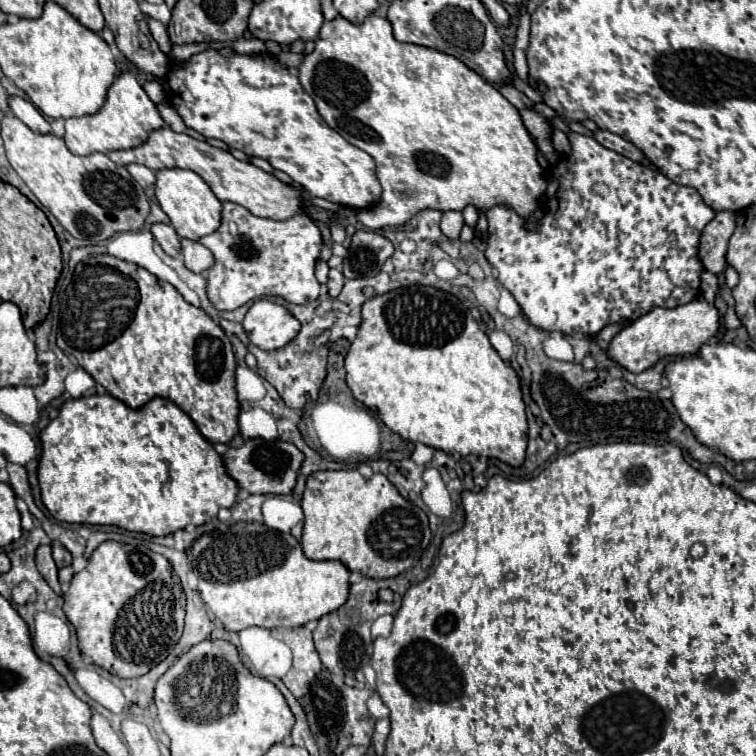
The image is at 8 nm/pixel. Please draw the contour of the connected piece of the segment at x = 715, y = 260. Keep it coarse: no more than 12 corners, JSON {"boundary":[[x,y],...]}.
{"boundary":[[720,211],[704,227],[700,259],[706,271],[726,269],[736,217]]}

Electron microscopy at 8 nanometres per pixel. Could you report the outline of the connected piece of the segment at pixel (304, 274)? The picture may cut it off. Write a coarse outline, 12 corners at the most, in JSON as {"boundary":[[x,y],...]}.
{"boundary":[[224,203],[200,239],[208,297],[310,303],[322,235],[308,215],[262,219]]}

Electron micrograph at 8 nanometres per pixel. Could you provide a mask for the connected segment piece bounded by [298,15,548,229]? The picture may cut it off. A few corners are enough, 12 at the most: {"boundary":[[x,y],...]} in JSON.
{"boundary":[[388,19],[322,25],[300,83],[376,163],[370,229],[530,217],[518,109]]}

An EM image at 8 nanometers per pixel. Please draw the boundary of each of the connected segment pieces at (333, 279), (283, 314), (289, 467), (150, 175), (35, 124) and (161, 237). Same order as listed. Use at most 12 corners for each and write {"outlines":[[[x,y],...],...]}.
{"outlines":[[[330,269],[328,295],[338,297],[344,287],[340,269]],[[268,299],[254,301],[242,325],[250,343],[274,351],[300,321]],[[246,439],[224,467],[250,493],[292,493],[304,453]],[[128,165],[128,173],[142,185],[152,187],[156,175],[144,165]],[[12,95],[8,107],[32,131],[50,123],[28,99]],[[154,223],[152,235],[166,255],[180,257],[180,237],[172,225]]]}

